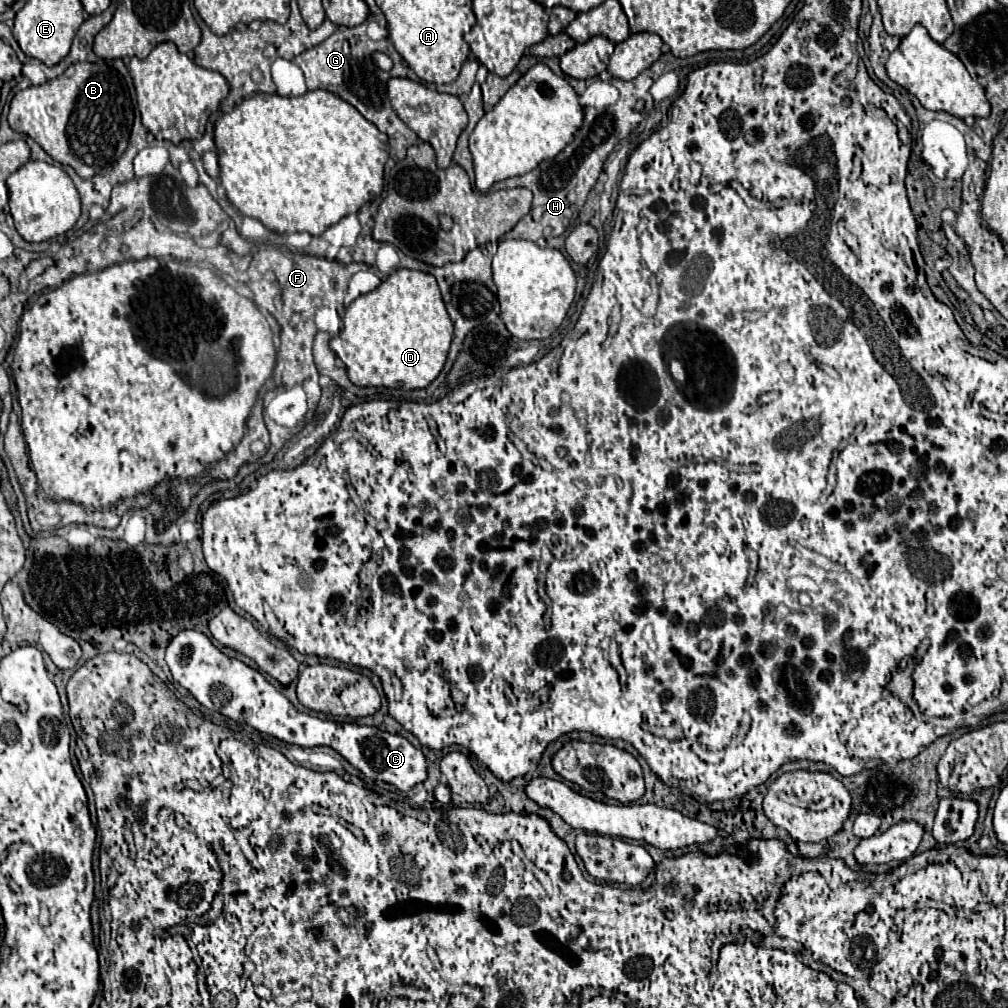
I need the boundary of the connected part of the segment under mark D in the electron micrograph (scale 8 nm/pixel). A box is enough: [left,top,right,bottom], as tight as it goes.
[332,270,452,390]

